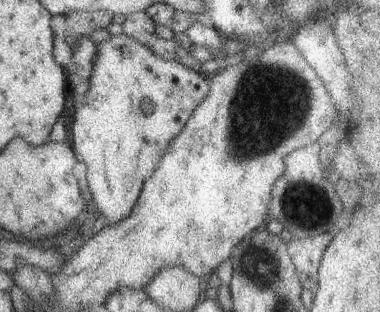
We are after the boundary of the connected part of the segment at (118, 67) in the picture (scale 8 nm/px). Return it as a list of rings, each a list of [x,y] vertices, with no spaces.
[[[123,33],[109,35],[95,48],[87,90],[81,104],[71,112],[71,147],[76,158],[85,165],[91,200],[108,225],[119,222],[133,208],[144,180],[157,168],[163,151],[181,132],[195,107],[208,93],[209,79],[207,75],[195,73],[174,60],[164,61],[139,41]]]

